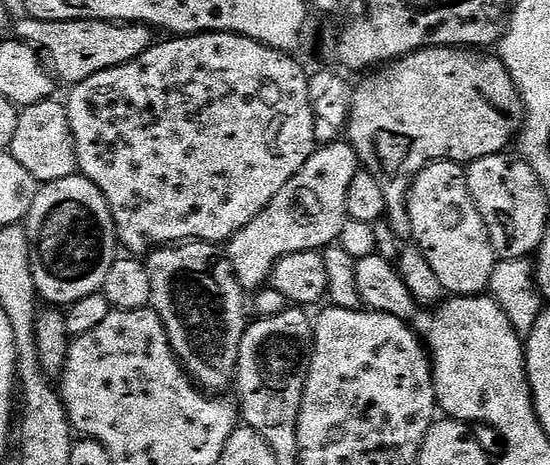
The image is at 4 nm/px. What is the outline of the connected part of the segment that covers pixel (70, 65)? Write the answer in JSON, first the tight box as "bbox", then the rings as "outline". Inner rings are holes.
{"bbox":[16,16,155,84],"outline":[[[28,16],[22,19],[18,26],[16,23],[16,37],[44,55],[52,73],[68,84],[82,82],[99,72],[127,64],[147,52],[155,42],[154,31],[140,24],[99,20],[39,20]]]}

